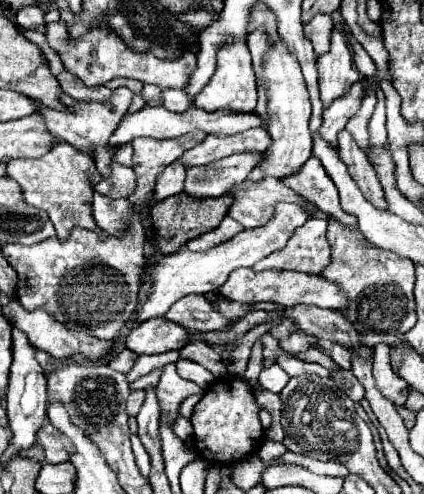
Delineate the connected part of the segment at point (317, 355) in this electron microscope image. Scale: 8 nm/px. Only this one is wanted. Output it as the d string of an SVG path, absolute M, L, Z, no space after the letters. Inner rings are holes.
M311 347L311 349L309 349L309 351L305 351L305 353L299 353L299 359L319 363L319 365L327 367L329 371L339 371L339 369L341 369L341 367L339 367L331 357L327 357L327 355L325 355L321 349L317 349L317 347Z

